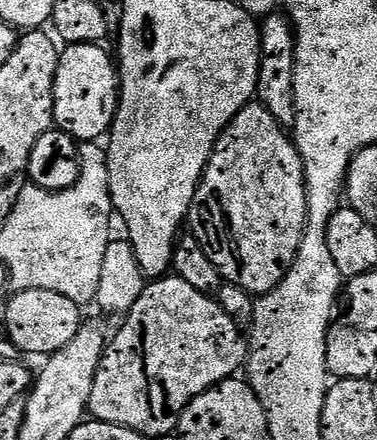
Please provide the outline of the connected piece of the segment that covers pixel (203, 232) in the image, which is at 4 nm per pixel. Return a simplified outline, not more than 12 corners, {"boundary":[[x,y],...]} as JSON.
{"boundary":[[261,104],[226,125],[189,233],[261,296],[306,231],[298,147]]}

